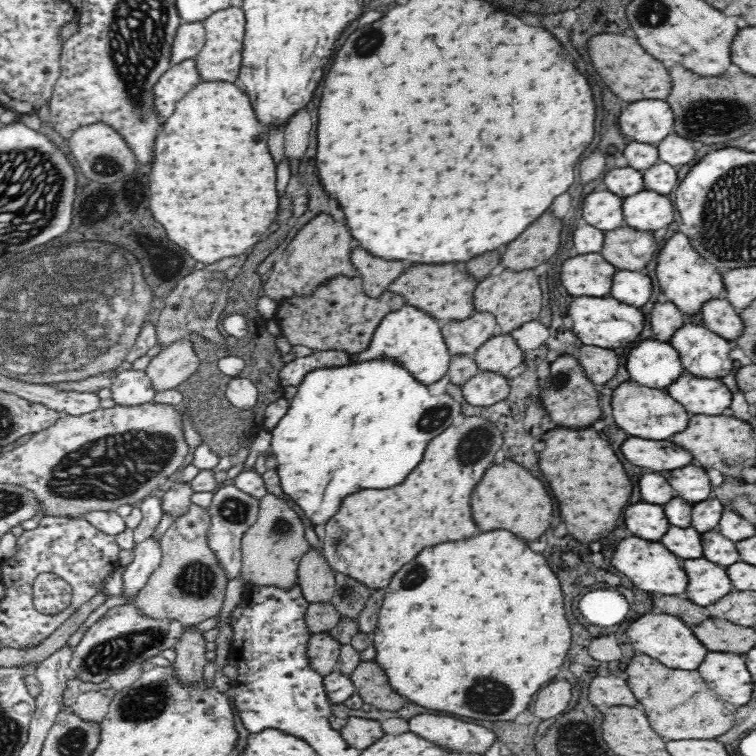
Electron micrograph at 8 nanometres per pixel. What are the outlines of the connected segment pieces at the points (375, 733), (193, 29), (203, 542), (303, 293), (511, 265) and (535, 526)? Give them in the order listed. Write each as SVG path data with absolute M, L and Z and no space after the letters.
M350 717L339 731L348 746L360 752L385 736L379 721L360 717Z
M182 22L172 42L171 64L195 60L205 43L203 22Z
M193 503L170 525L159 543L161 563L134 600L142 617L172 619L189 627L218 615L225 599L227 582L220 561L208 547L208 528L209 512Z
M326 214L316 215L297 232L286 247L282 258L274 262L272 273L263 285L264 294L278 301L290 297L310 297L320 286L334 280L333 278L358 277L350 261L353 249L350 248L350 242L352 242L350 230L342 222L336 222Z
M546 212L532 226L528 226L528 230L520 234L520 238L506 246L498 269L511 272L535 269L558 250L560 230L562 222Z
M506 460L486 470L484 478L472 494L472 516L480 532L488 530L508 530L522 540L536 540L548 530L548 520L552 516L552 498L548 496L546 486L530 476L520 464Z

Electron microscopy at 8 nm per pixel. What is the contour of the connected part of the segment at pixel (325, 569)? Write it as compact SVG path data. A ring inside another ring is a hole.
M310 549L301 558L297 584L308 604L331 602L335 591L335 573L322 552Z

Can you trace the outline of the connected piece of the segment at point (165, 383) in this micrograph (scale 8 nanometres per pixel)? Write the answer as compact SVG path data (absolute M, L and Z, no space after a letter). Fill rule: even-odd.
M188 338L163 348L149 362L145 373L155 394L176 390L179 384L197 372L198 361Z

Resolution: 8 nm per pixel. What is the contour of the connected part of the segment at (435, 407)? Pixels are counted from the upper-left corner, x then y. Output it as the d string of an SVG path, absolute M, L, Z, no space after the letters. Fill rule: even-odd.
M376 359L375 361L366 361L354 363L343 367L320 367L319 369L309 372L302 382L297 386L298 392L289 401L288 412L277 422L274 430L271 430L271 454L276 457L278 465L276 472L280 479L280 488L286 499L292 500L302 509L306 518L310 519L313 525L325 524L332 518L337 510L341 507L342 501L354 492L364 490L366 488L384 490L384 488L392 488L400 482L404 482L404 478L420 464L424 450L436 435L439 435L443 430L452 426L452 422L461 414L460 403L450 395L444 393L440 396L432 396L428 392L426 385L418 383L400 363L394 363L392 359Z

